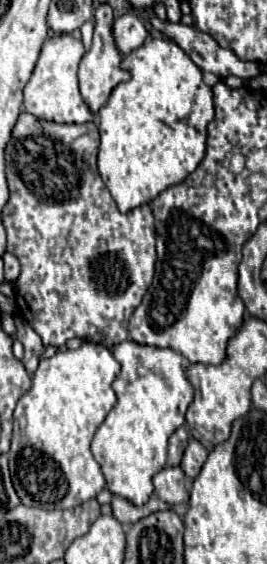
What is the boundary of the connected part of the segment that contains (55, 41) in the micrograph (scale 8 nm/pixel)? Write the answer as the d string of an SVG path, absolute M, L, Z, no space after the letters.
M57 34L47 38L47 42L41 48L33 76L23 90L23 96L25 96L23 110L31 112L33 116L41 120L55 120L55 122L67 122L67 124L93 122L95 114L85 104L79 92L79 82L77 82L77 66L83 54L85 54L83 42L73 38L71 34Z

